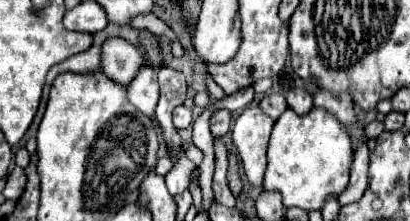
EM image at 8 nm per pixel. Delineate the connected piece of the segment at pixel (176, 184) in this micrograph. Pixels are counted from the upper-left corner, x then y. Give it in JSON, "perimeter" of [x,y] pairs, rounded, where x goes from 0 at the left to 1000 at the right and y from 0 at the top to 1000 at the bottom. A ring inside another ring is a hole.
{"perimeter":[[[402,661],[402,688],[407,706],[417,715],[422,733],[422,760],[407,778],[402,796],[402,824],[407,824],[407,860],[427,887],[427,878],[441,878],[446,860],[461,860],[466,824],[476,814],[476,769],[480,769],[480,742],[471,742],[456,697],[451,697],[451,670],[441,661],[437,688],[422,706],[412,661]]]}

